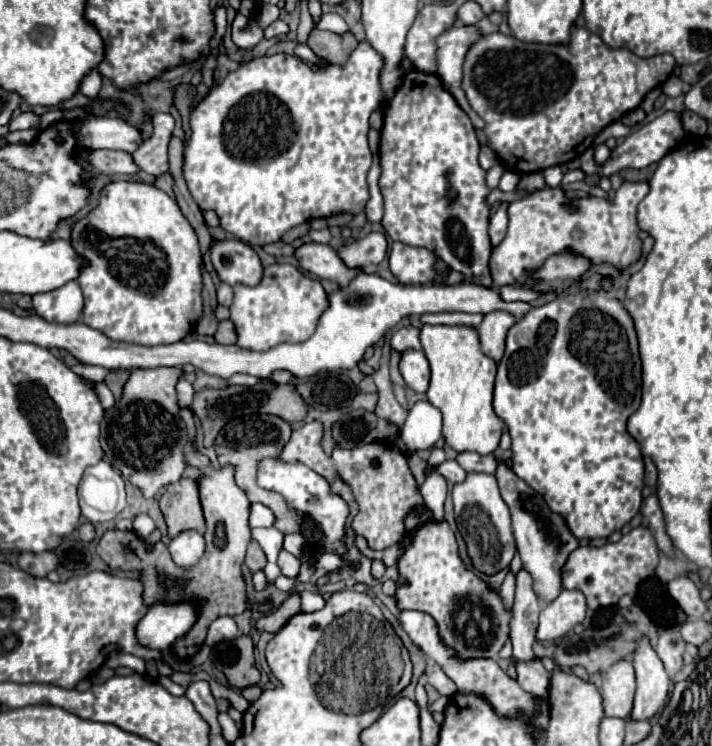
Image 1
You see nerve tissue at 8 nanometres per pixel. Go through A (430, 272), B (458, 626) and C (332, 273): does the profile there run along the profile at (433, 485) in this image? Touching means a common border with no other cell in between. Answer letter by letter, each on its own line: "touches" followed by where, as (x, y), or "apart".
A: apart
B: touches (438, 520)
C: apart

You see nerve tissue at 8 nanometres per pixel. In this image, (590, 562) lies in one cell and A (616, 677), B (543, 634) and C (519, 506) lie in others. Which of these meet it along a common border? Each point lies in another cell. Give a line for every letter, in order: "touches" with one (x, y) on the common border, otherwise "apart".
A: apart
B: touches (583, 595)
C: touches (563, 566)

